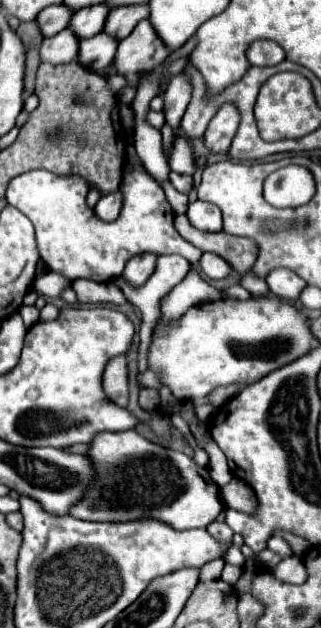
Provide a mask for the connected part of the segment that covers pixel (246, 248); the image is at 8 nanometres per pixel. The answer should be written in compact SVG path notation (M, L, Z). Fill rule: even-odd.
M176 215L174 219L176 223L176 231L188 241L188 243L194 243L194 247L202 249L202 253L210 251L214 255L220 255L234 271L236 279L240 279L254 263L256 259L256 245L244 237L232 237L224 231L220 233L206 233L206 231L198 231L194 229L186 215Z

